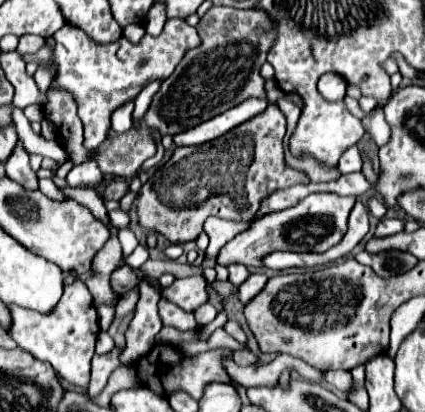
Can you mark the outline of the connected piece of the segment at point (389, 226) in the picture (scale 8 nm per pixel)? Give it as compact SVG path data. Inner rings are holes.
M382 219L376 225L376 233L374 237L388 237L394 233L400 233L404 229L404 219Z

